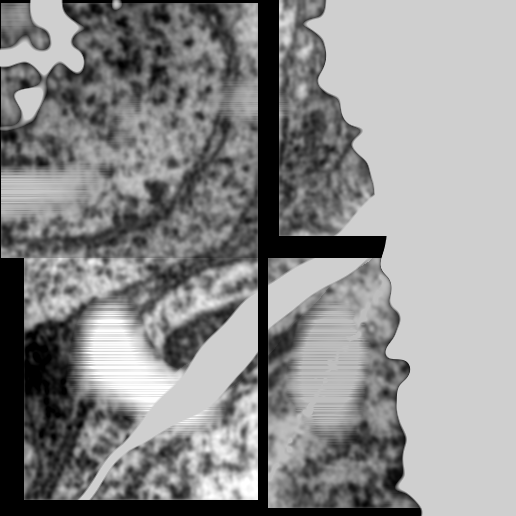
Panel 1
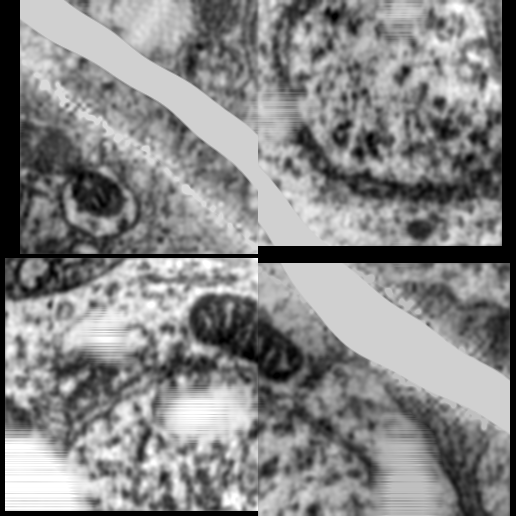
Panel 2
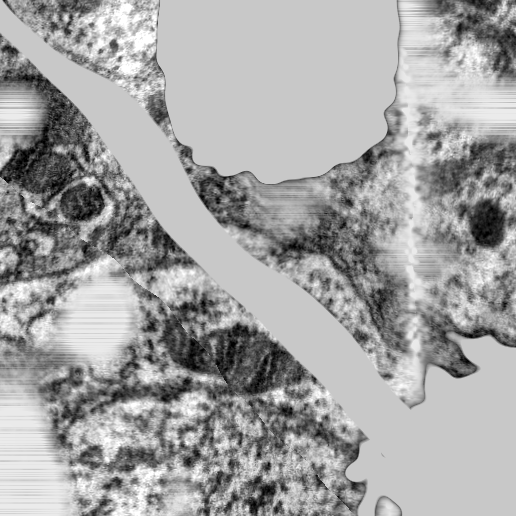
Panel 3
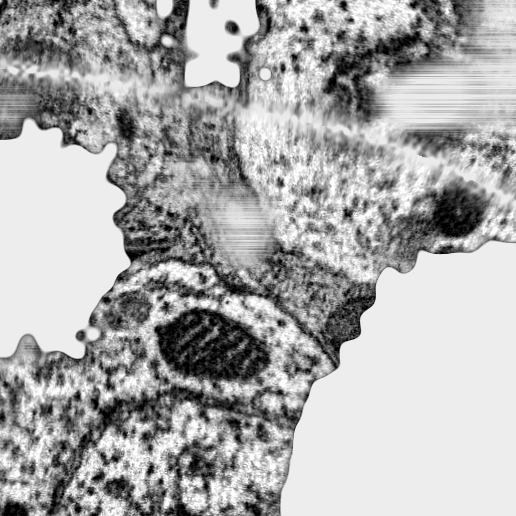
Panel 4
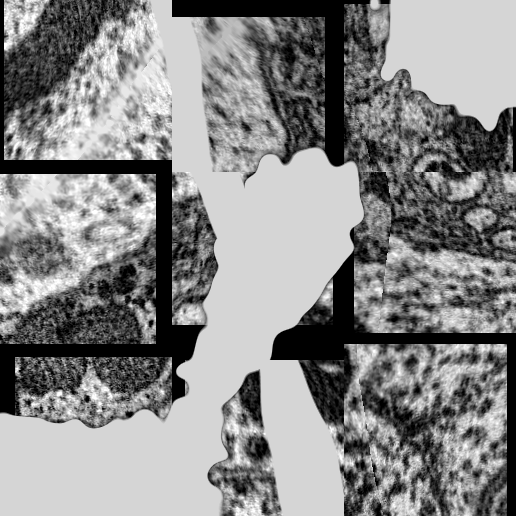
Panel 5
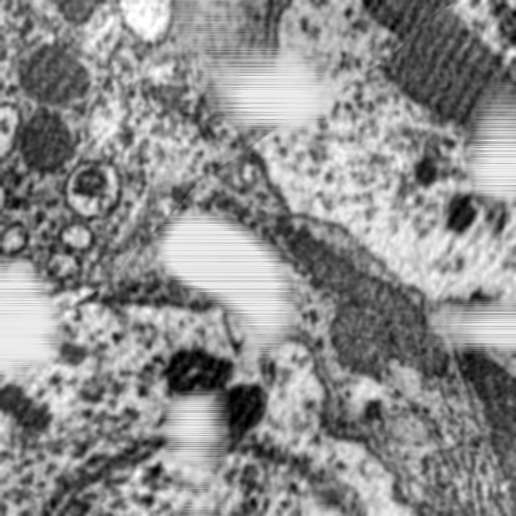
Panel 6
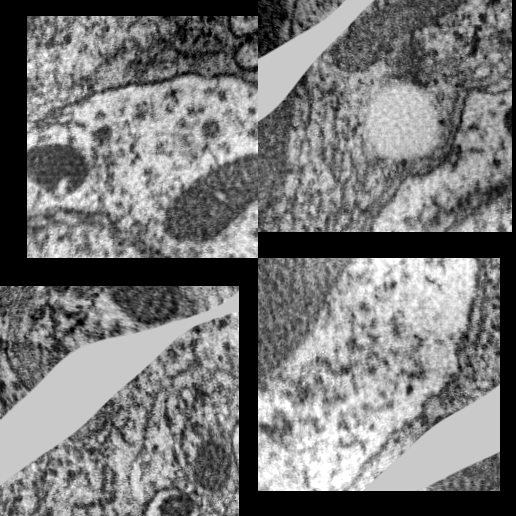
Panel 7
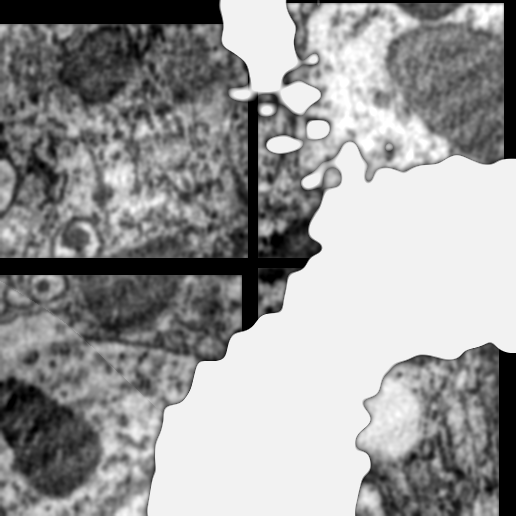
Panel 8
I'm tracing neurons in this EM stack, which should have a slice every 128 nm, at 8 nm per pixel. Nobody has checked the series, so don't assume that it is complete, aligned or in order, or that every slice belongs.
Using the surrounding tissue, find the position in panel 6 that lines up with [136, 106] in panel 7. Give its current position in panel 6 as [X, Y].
[155, 342]

